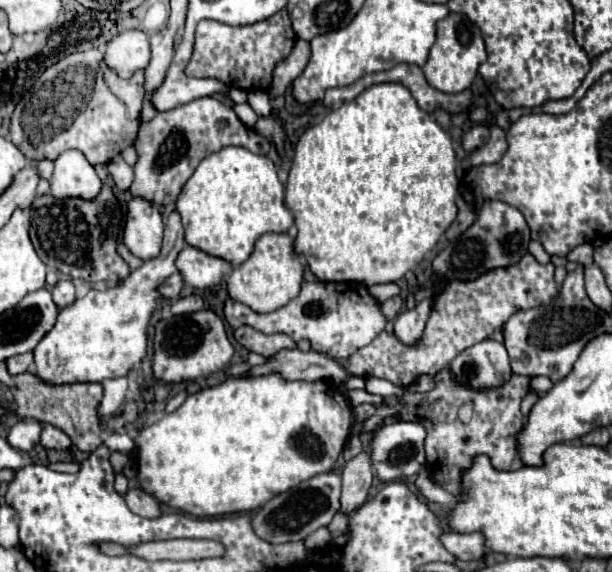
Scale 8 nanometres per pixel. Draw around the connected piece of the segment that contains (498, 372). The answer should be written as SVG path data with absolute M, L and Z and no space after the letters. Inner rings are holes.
M482 340L466 348L450 362L450 370L458 382L472 388L498 386L512 376L508 352L496 340Z

